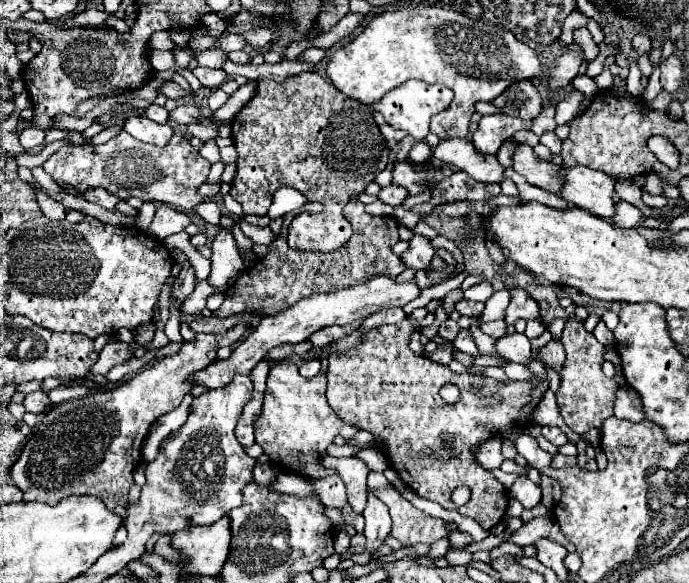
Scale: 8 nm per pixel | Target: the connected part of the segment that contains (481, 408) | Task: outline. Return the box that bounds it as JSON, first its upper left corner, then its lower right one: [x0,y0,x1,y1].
[328,319,538,531]

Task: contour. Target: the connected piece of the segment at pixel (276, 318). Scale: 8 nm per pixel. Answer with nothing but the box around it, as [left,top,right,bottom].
[188,277,420,389]

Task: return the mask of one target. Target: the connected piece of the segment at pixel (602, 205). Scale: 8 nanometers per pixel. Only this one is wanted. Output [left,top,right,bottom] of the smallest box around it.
[558,167,616,219]

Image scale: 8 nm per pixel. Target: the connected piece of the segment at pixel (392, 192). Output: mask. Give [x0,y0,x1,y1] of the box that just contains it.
[378,185,408,207]

